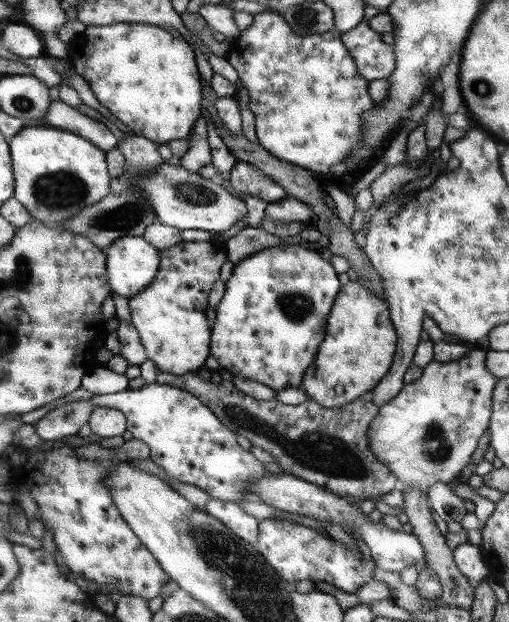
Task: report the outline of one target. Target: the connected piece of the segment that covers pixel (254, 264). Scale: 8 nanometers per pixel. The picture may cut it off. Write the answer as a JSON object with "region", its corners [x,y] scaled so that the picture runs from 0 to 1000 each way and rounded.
{"region":[[[556,391],[550,395],[536,395],[528,397],[525,402],[507,404],[505,407],[475,416],[470,423],[464,423],[454,445],[442,453],[442,458],[444,465],[440,476],[422,498],[424,518],[418,523],[417,532],[417,571],[432,584],[432,590],[440,590],[448,598],[448,603],[499,609],[505,616],[525,619],[525,622],[536,625],[540,632],[566,622],[593,622],[595,600],[601,598],[603,590],[607,590],[619,577],[627,551],[635,548],[646,498],[654,490],[658,476],[668,471],[666,461],[674,461],[674,457],[666,455],[666,449],[662,449],[658,432],[650,429],[650,423],[639,420],[627,407],[615,407],[615,402],[595,399],[589,394],[582,394],[574,399],[564,394],[564,391]]]}

